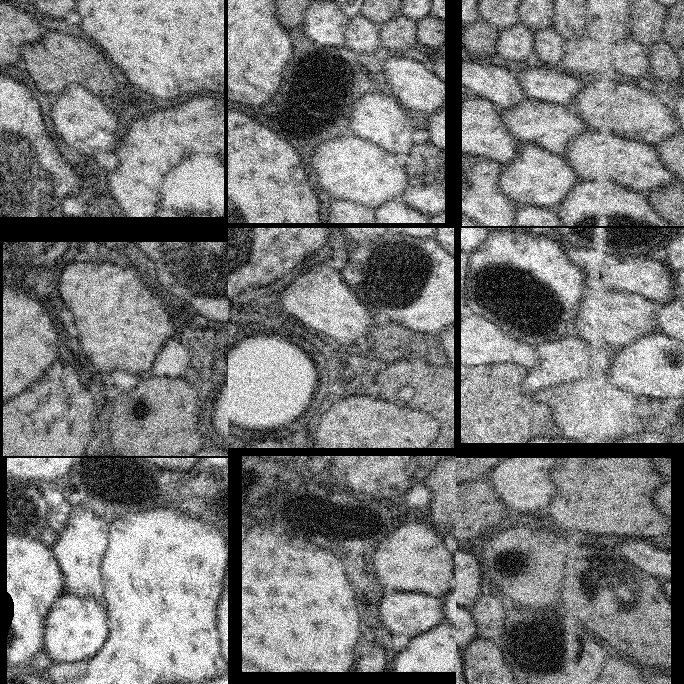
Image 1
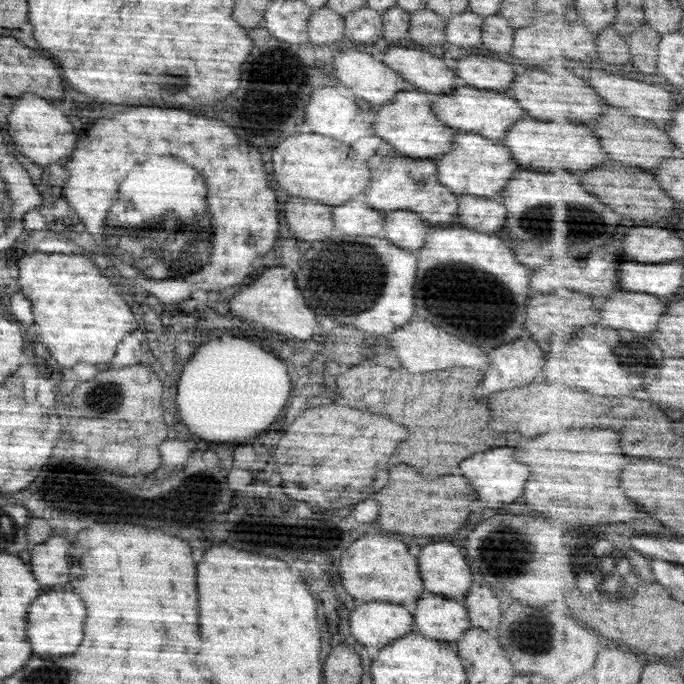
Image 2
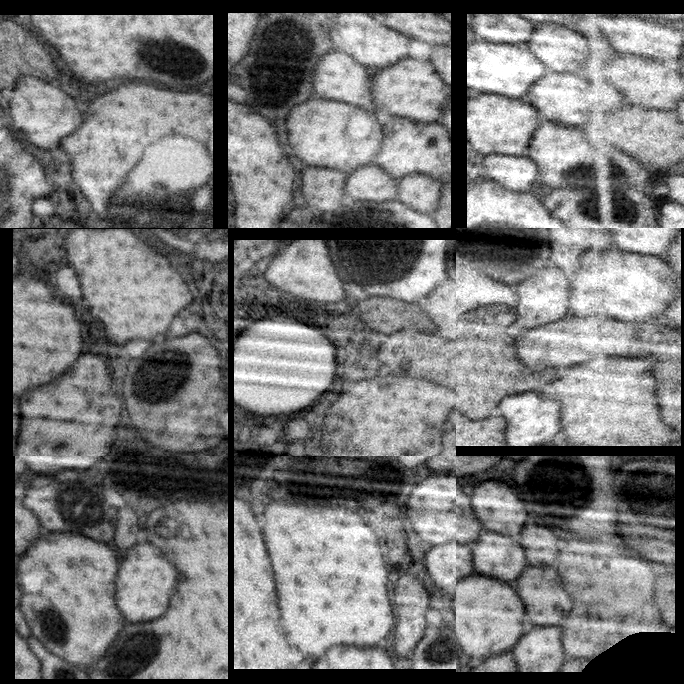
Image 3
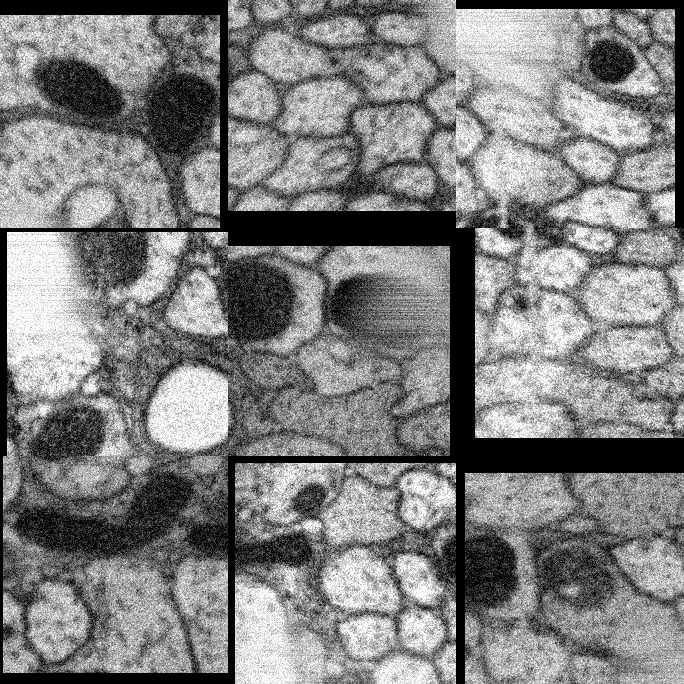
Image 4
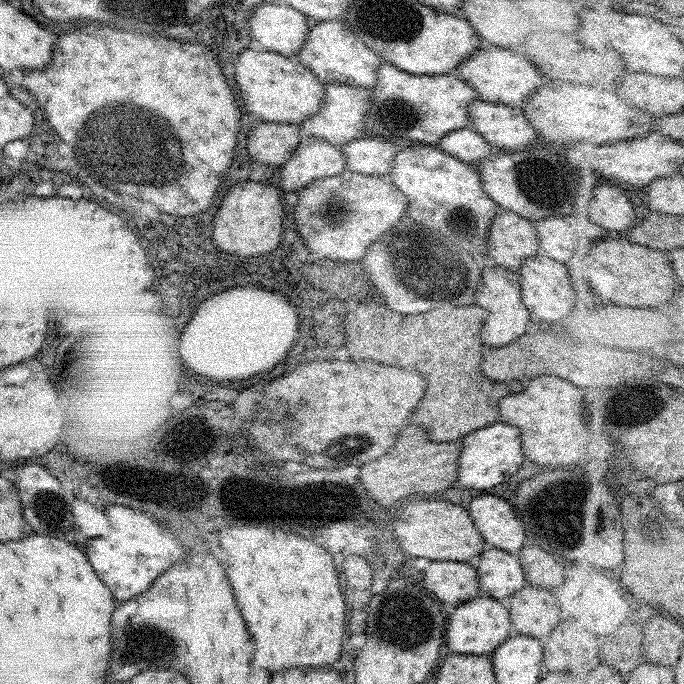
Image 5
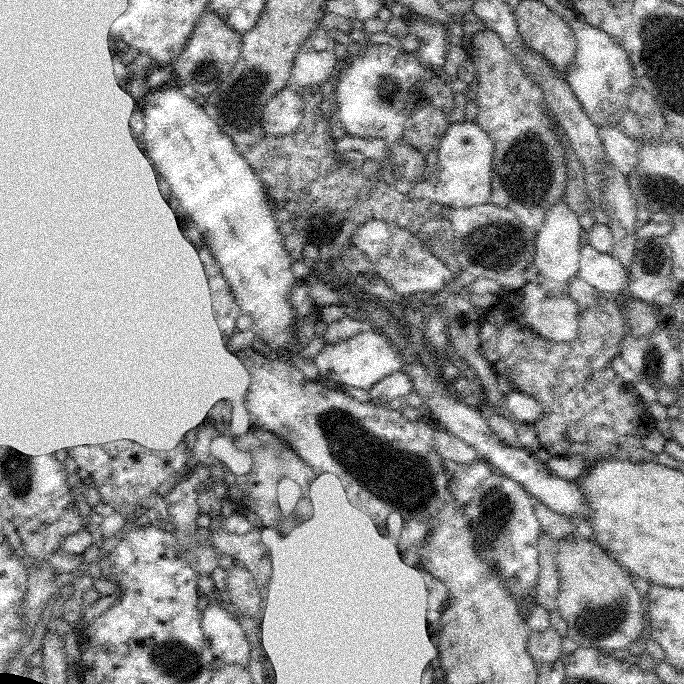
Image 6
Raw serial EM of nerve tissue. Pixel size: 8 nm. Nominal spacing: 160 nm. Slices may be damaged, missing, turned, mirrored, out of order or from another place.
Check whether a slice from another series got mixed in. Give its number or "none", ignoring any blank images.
6

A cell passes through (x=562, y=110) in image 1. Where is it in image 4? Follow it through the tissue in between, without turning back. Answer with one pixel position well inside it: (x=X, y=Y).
(x=386, y=75)

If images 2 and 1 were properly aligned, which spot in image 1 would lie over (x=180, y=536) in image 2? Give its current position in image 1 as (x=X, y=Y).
(x=214, y=538)

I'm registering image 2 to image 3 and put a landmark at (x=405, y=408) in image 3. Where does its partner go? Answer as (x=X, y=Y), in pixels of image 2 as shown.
(x=351, y=443)

